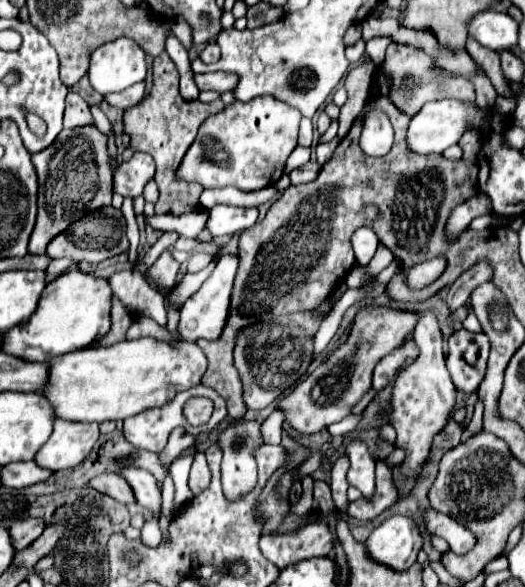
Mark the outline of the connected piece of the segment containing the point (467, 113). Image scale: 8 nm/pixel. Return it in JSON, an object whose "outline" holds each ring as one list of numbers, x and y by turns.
{"outline":[[450,98,428,102,412,116,406,132,406,146,414,154,442,154,448,146,458,144,462,134,468,130,466,128,468,124,474,124,476,130,480,130,484,122,488,122,486,118,488,118,488,110,480,110,478,106,468,102,458,102]]}

